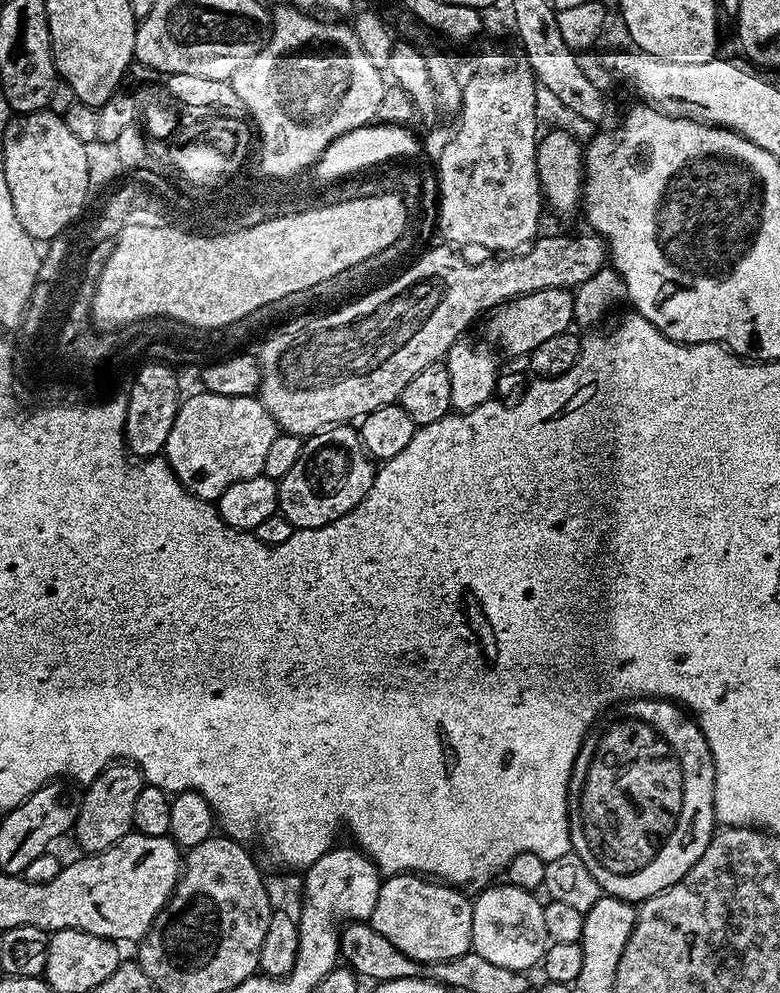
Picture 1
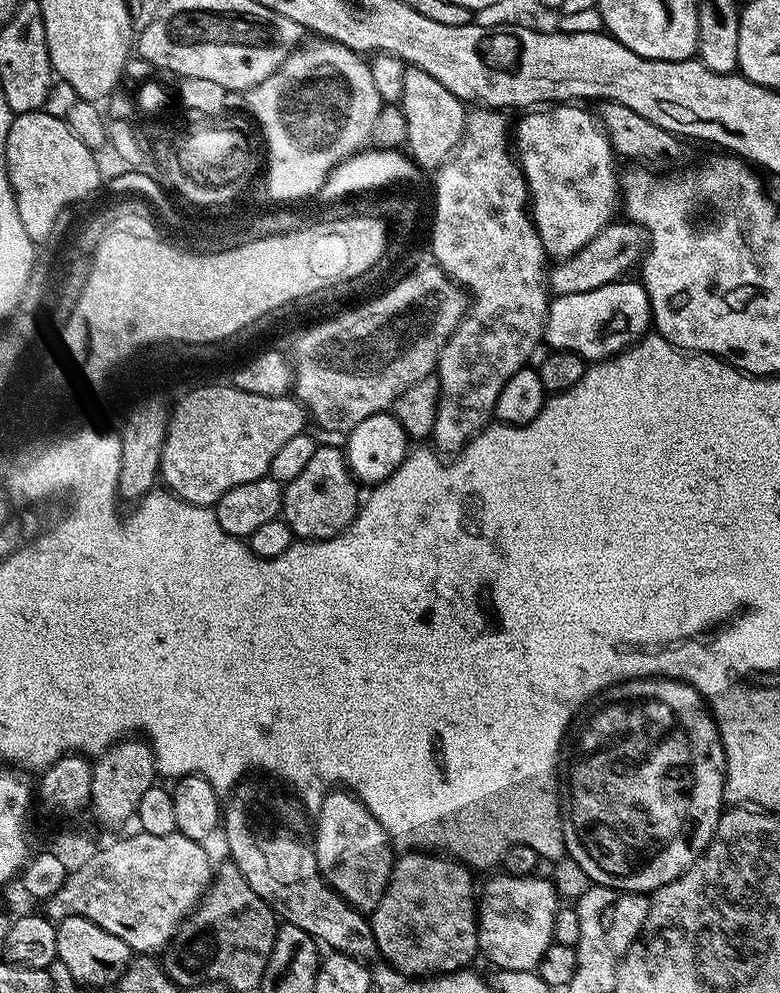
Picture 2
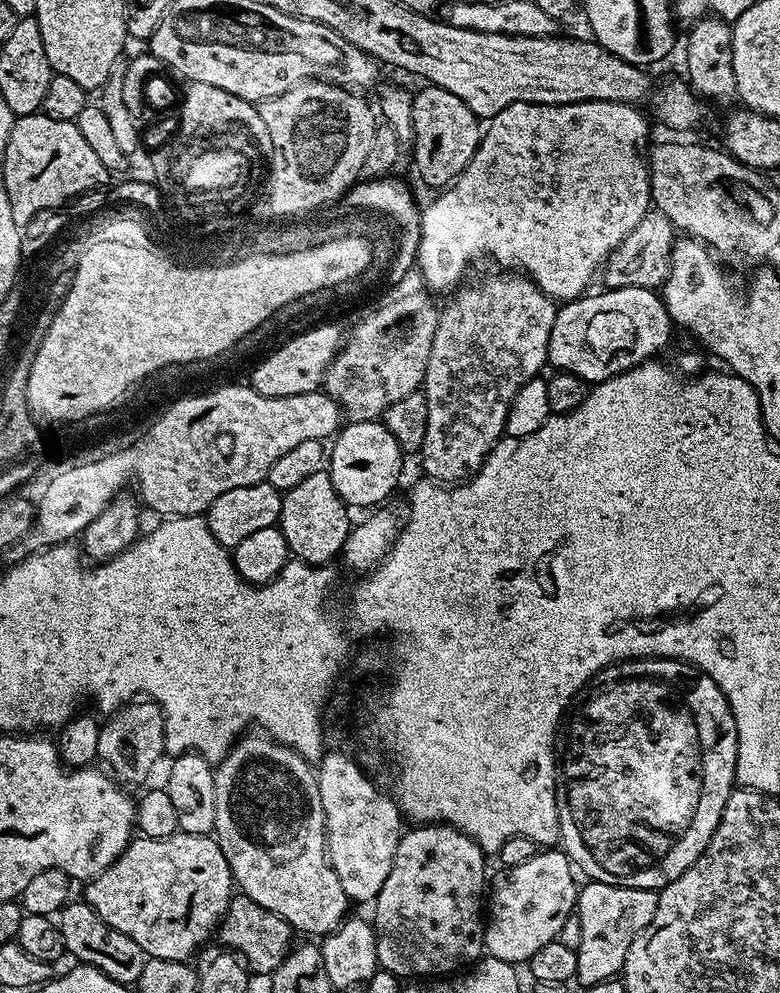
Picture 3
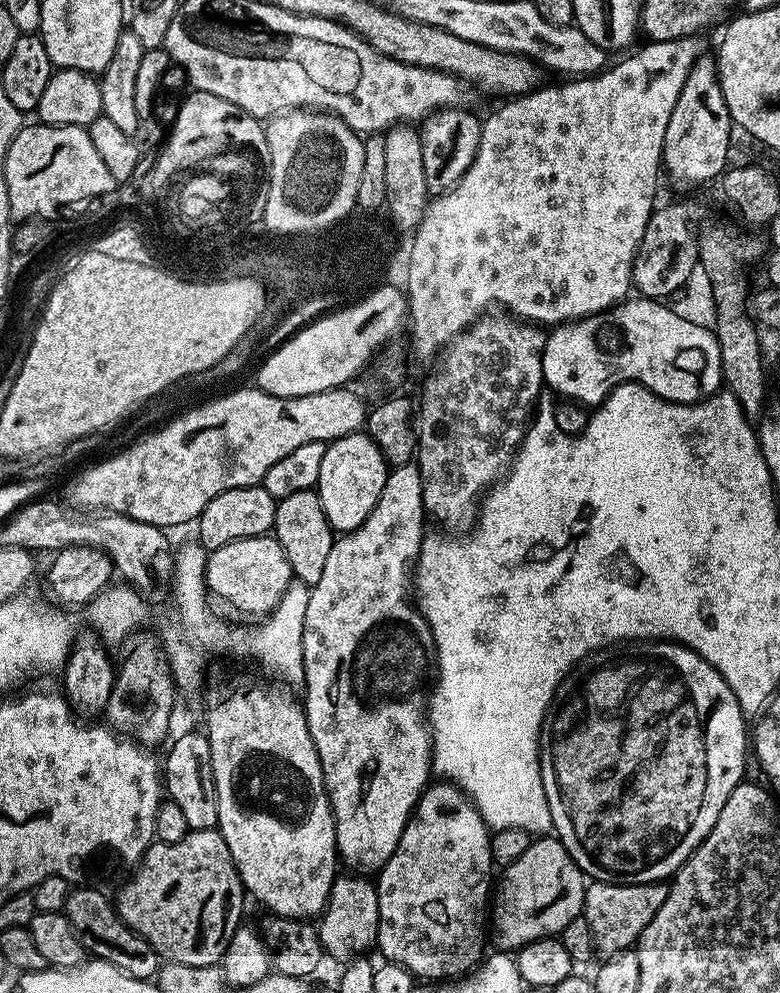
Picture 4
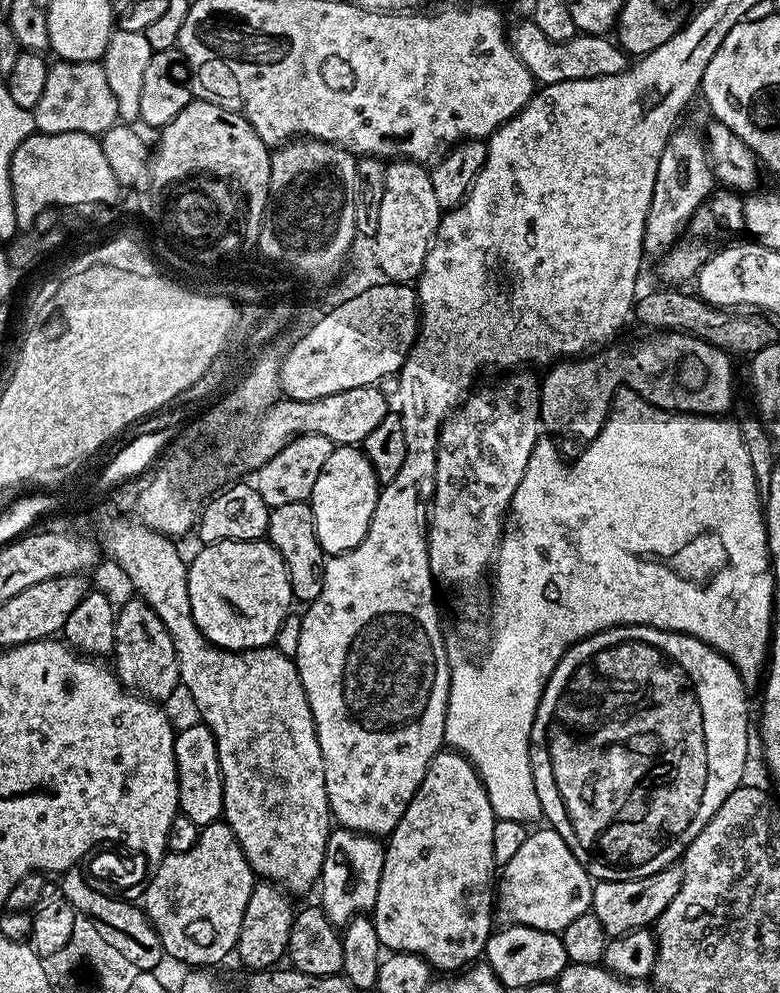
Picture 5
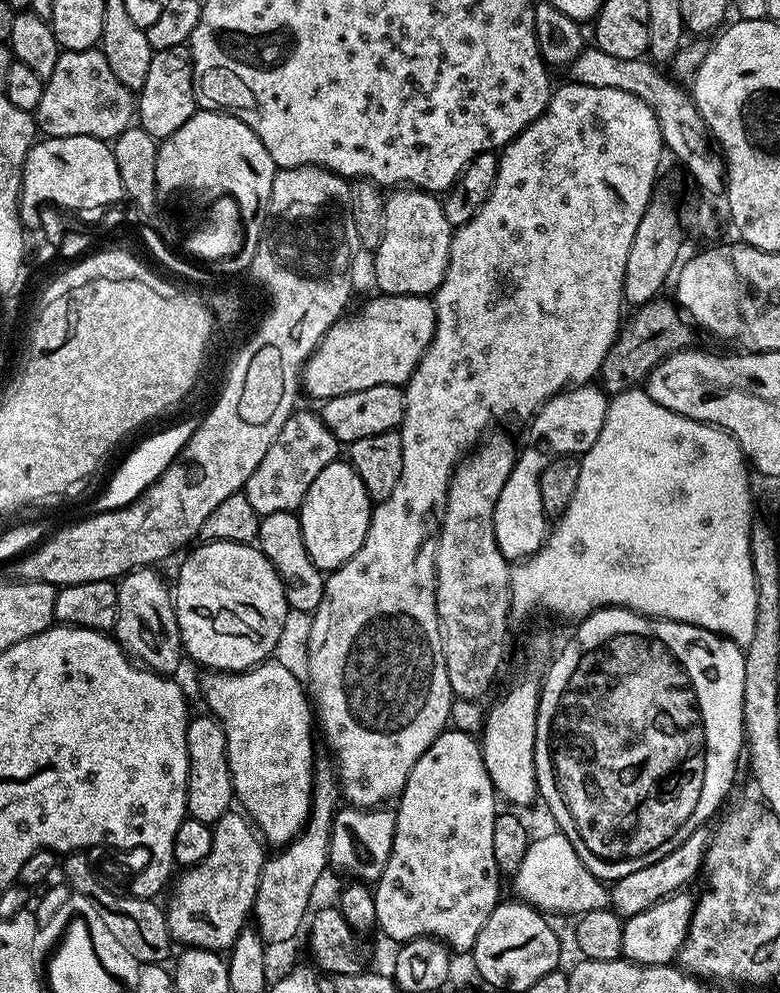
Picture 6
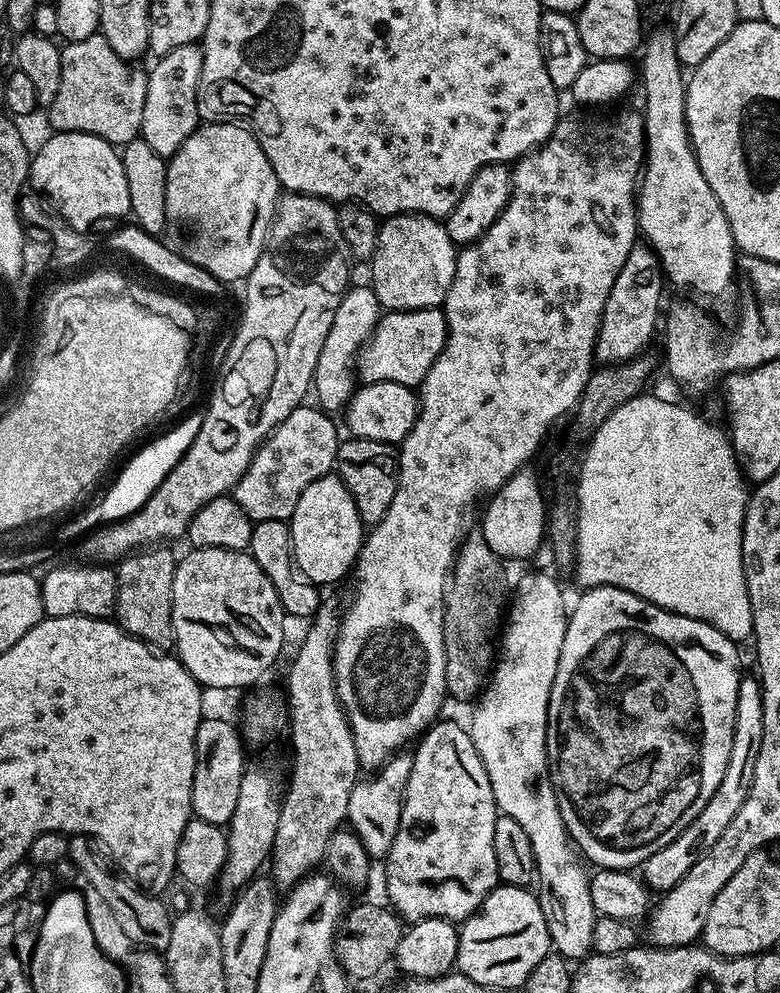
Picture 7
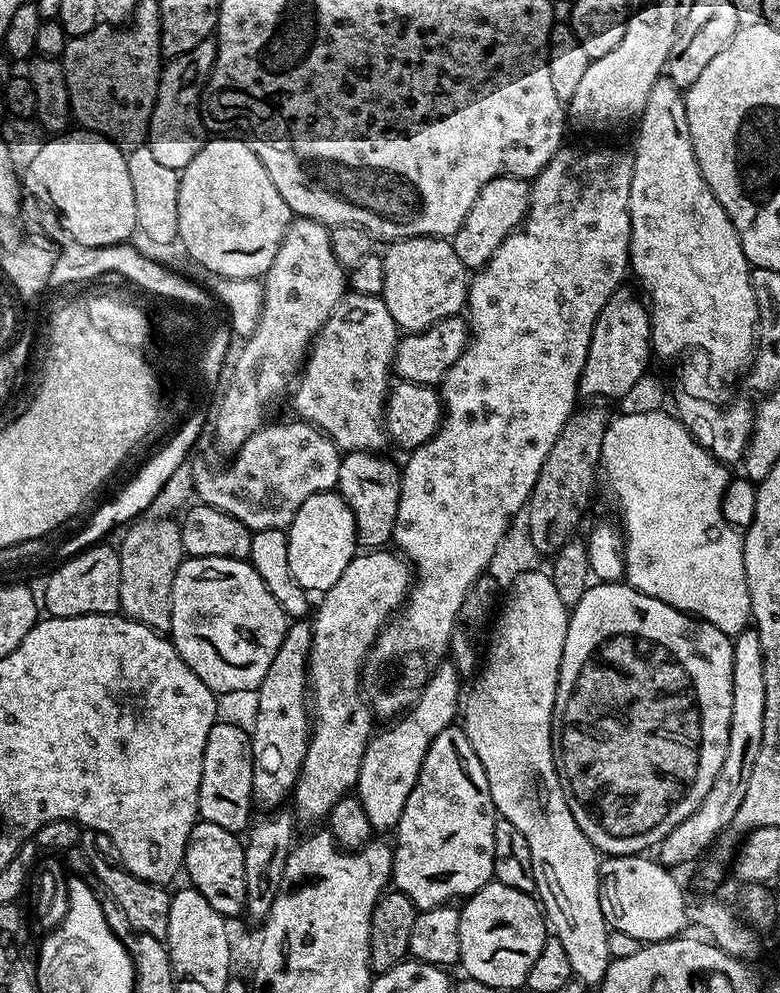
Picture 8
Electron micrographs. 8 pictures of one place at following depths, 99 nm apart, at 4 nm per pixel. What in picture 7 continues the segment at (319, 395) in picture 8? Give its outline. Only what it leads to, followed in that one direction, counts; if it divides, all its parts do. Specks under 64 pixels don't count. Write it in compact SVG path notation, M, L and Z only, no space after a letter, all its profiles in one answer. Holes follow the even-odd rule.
M371 286L364 288L349 287L344 293L342 302L334 314L334 322L330 326L330 334L326 334L326 342L322 342L322 354L316 364L314 392L320 395L319 407L329 414L343 409L351 400L358 388L358 357L360 349L368 343L372 331L376 328L382 315L378 298Z

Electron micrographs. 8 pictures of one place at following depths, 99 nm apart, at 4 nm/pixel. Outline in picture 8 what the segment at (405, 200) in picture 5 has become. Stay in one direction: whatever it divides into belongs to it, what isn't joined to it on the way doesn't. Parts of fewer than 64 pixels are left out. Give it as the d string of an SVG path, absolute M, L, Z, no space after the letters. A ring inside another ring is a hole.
M415 236L389 243L387 248L388 252L383 253L386 282L382 299L397 329L421 332L442 322L442 318L459 316L465 311L470 272L462 258L454 254L451 239Z

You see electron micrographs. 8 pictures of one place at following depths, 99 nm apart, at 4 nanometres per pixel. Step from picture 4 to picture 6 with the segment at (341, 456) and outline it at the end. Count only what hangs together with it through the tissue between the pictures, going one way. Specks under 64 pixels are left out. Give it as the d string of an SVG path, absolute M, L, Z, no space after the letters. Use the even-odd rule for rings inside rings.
M347 459L332 460L330 466L310 482L310 490L306 490L306 498L298 509L302 542L306 542L306 554L310 554L314 566L327 574L354 558L366 538L373 507L366 486L362 486L362 478L358 478Z

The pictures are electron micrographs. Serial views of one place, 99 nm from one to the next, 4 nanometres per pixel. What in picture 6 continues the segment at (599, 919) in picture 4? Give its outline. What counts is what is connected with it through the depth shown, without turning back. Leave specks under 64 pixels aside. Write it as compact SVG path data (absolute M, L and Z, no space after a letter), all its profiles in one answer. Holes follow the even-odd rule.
M701 826L685 839L679 841L676 847L670 850L658 862L650 866L642 866L642 870L634 870L634 874L626 874L615 881L610 888L610 907L622 918L627 918L654 906L665 896L679 893L683 884L688 884L697 875L701 875L704 866L704 853L708 850L710 832L707 827Z

